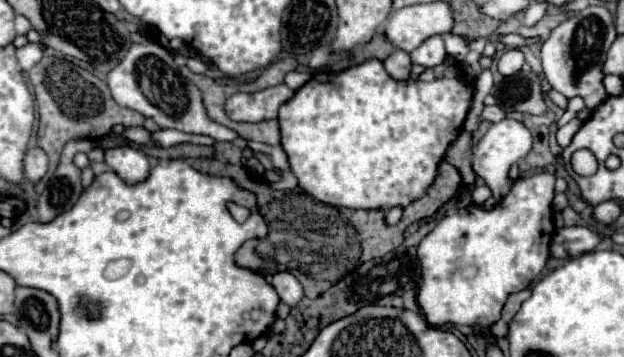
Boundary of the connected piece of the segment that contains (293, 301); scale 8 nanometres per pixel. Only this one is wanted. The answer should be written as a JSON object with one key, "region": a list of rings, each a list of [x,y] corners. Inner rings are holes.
{"region":[[[279,271],[269,277],[269,283],[277,289],[279,299],[287,303],[289,307],[295,307],[303,299],[303,287],[297,281],[297,277],[289,271]]]}

